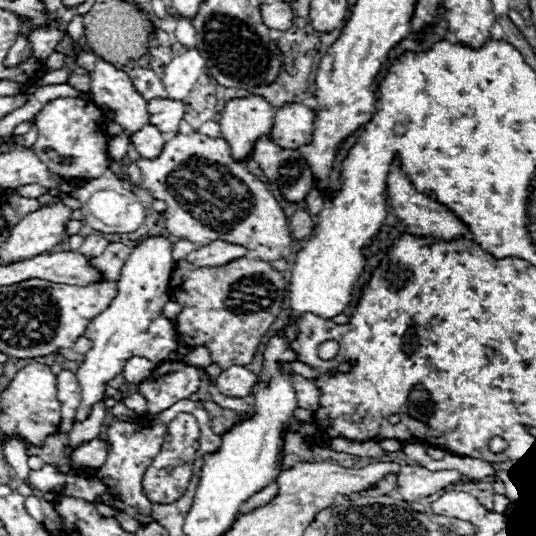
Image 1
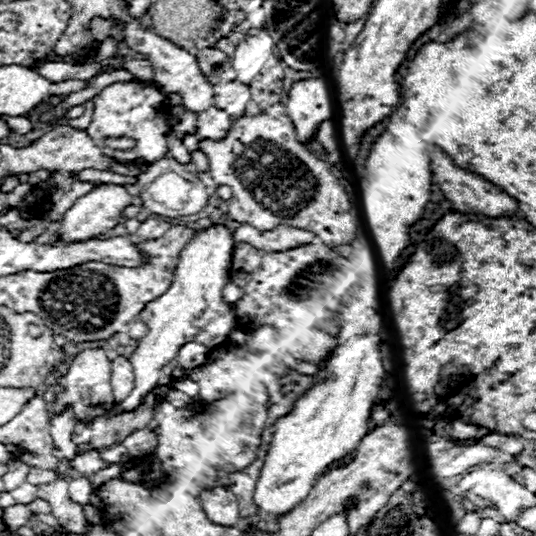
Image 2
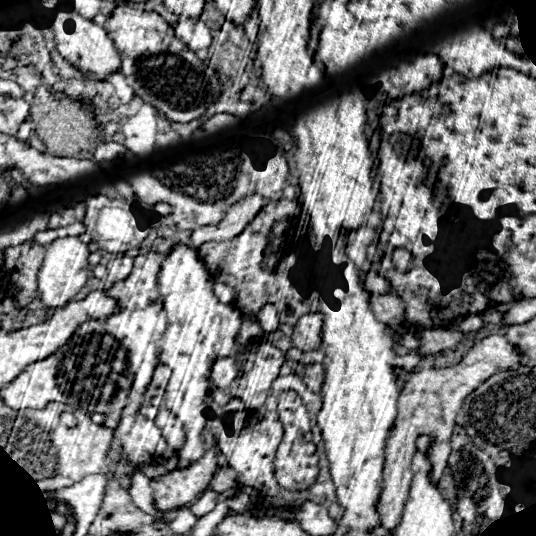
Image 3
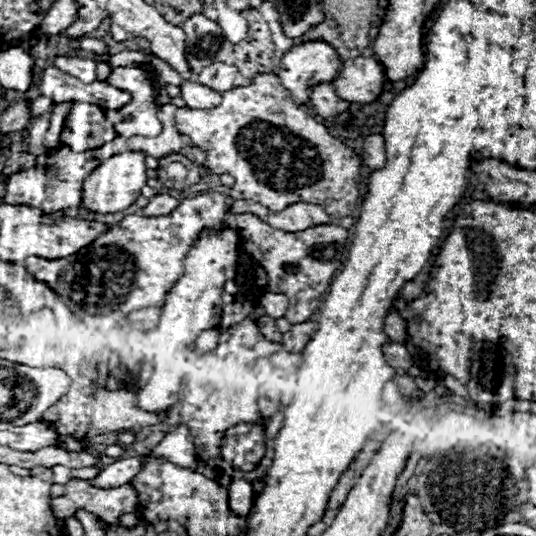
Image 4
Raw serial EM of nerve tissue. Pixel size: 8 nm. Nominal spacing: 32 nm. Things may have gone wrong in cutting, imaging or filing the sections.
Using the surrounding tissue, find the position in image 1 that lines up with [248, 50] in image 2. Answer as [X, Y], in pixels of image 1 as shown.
[179, 68]

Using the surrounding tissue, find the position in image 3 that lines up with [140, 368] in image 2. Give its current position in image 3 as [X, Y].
[182, 410]

